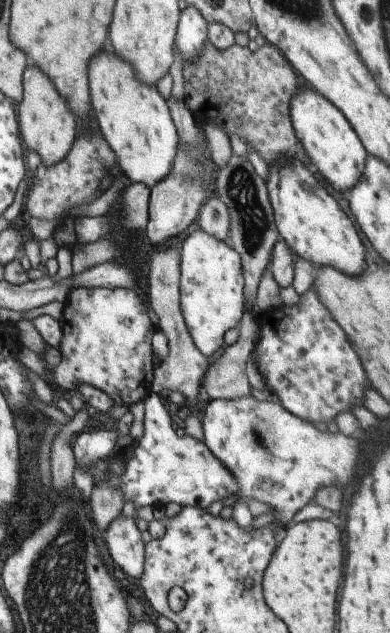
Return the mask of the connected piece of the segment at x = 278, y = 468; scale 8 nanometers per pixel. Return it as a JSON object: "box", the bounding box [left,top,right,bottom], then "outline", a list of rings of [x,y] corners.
{"box":[200,395,359,533],"outline":[[[251,395],[235,399],[211,399],[203,404],[200,422],[205,447],[213,453],[217,461],[221,461],[221,465],[225,465],[225,469],[237,481],[239,491],[235,493],[235,503],[232,505],[230,517],[245,533],[253,529],[251,525],[253,517],[247,507],[251,499],[269,505],[273,513],[272,523],[284,530],[291,524],[293,515],[313,499],[317,489],[332,487],[334,483],[345,483],[355,473],[359,457],[359,441],[355,437],[345,437],[339,432],[323,433],[310,422],[291,415],[277,403],[258,401]]]}

